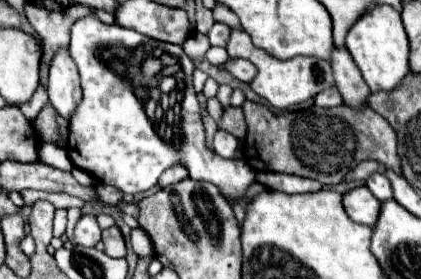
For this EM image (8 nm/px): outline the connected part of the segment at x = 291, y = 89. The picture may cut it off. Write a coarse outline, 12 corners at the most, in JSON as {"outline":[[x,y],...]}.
{"outline":[[232,31],[230,57],[258,67],[250,87],[276,109],[314,99],[334,85],[316,57],[280,61]]}

